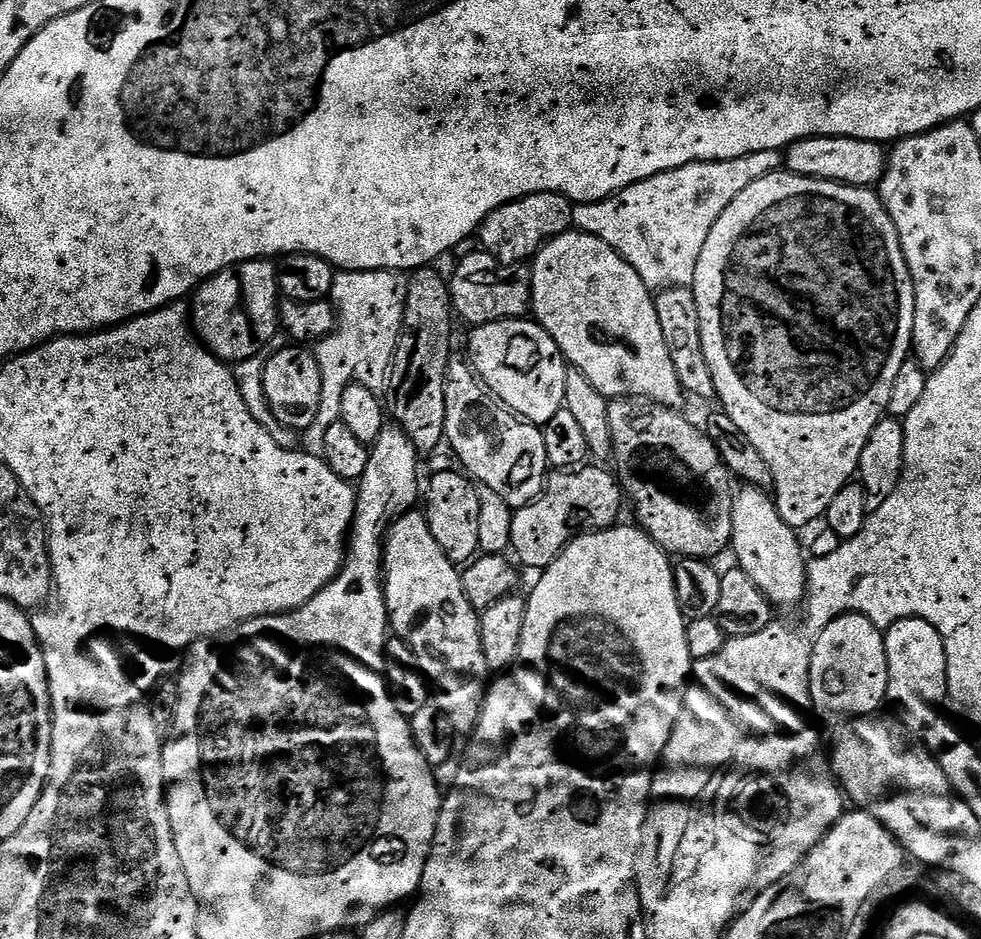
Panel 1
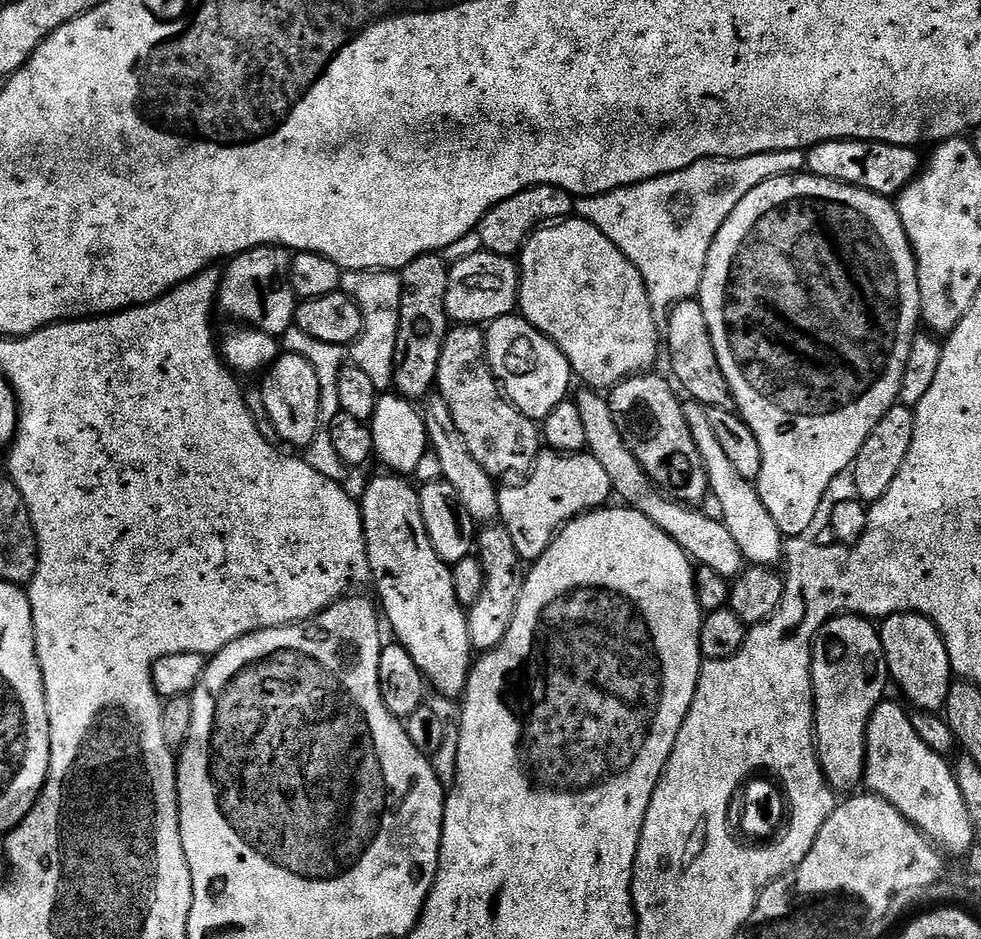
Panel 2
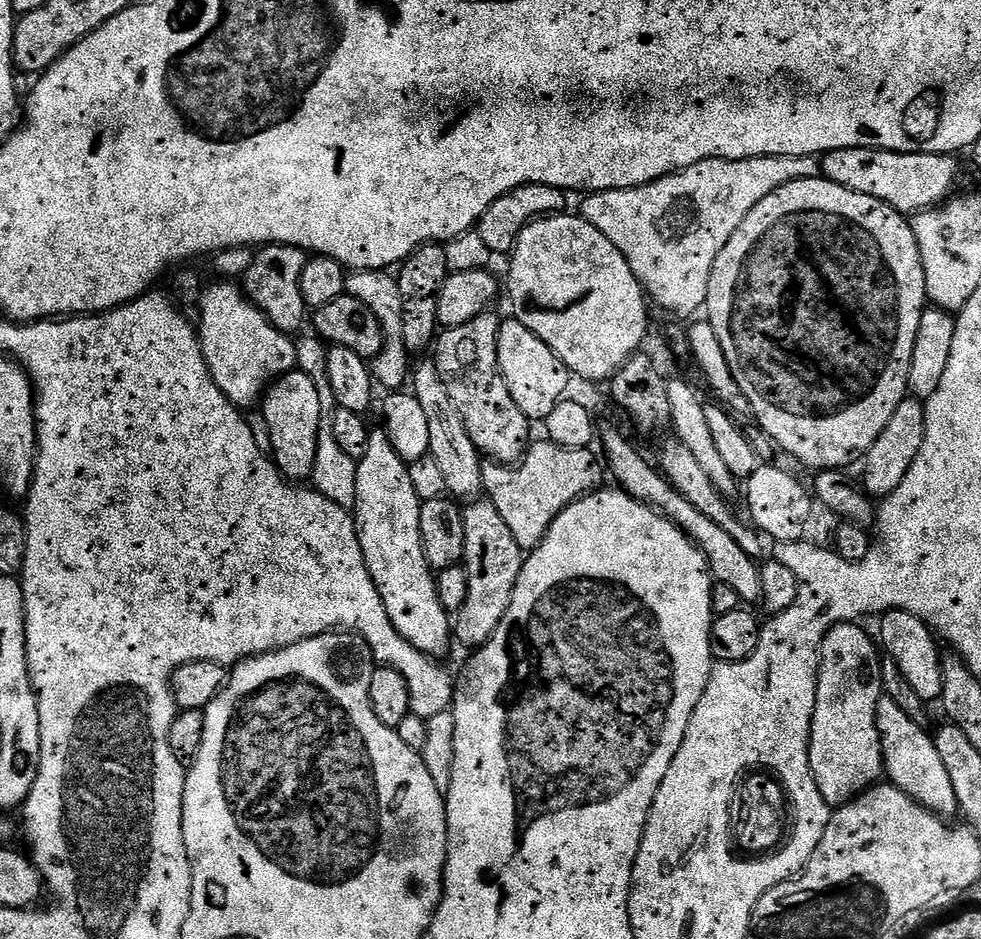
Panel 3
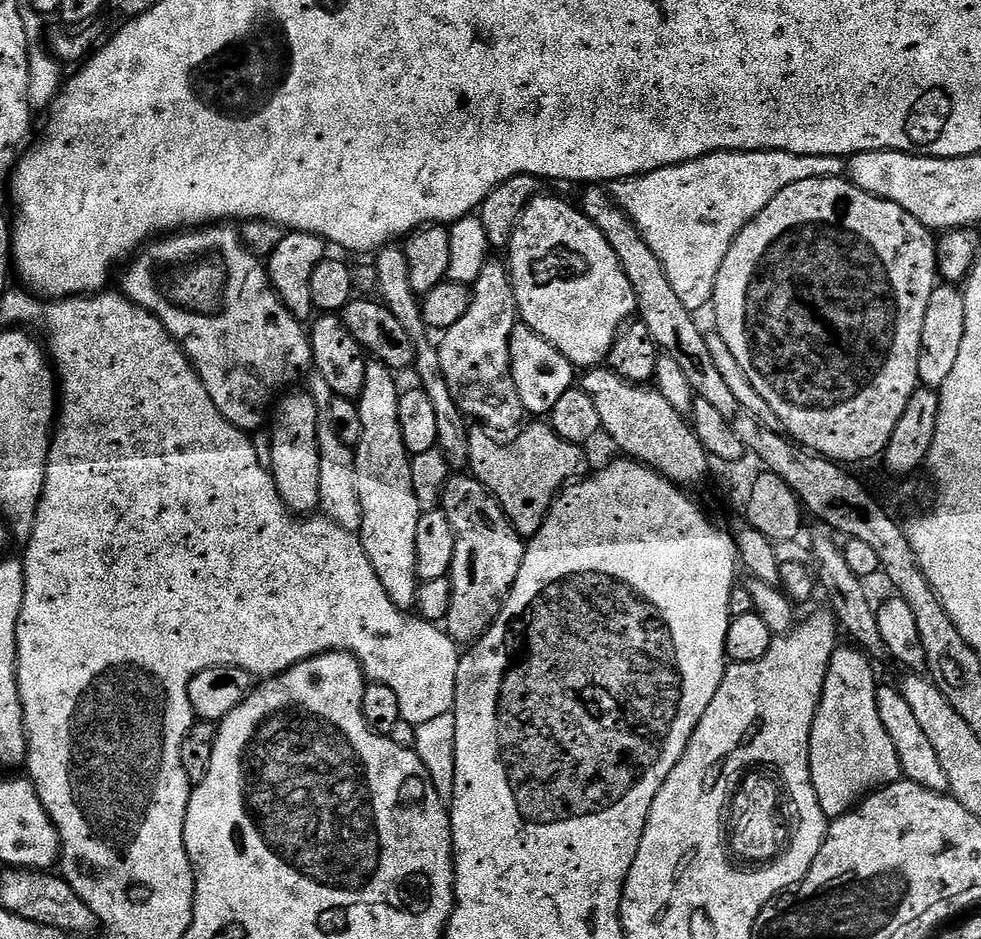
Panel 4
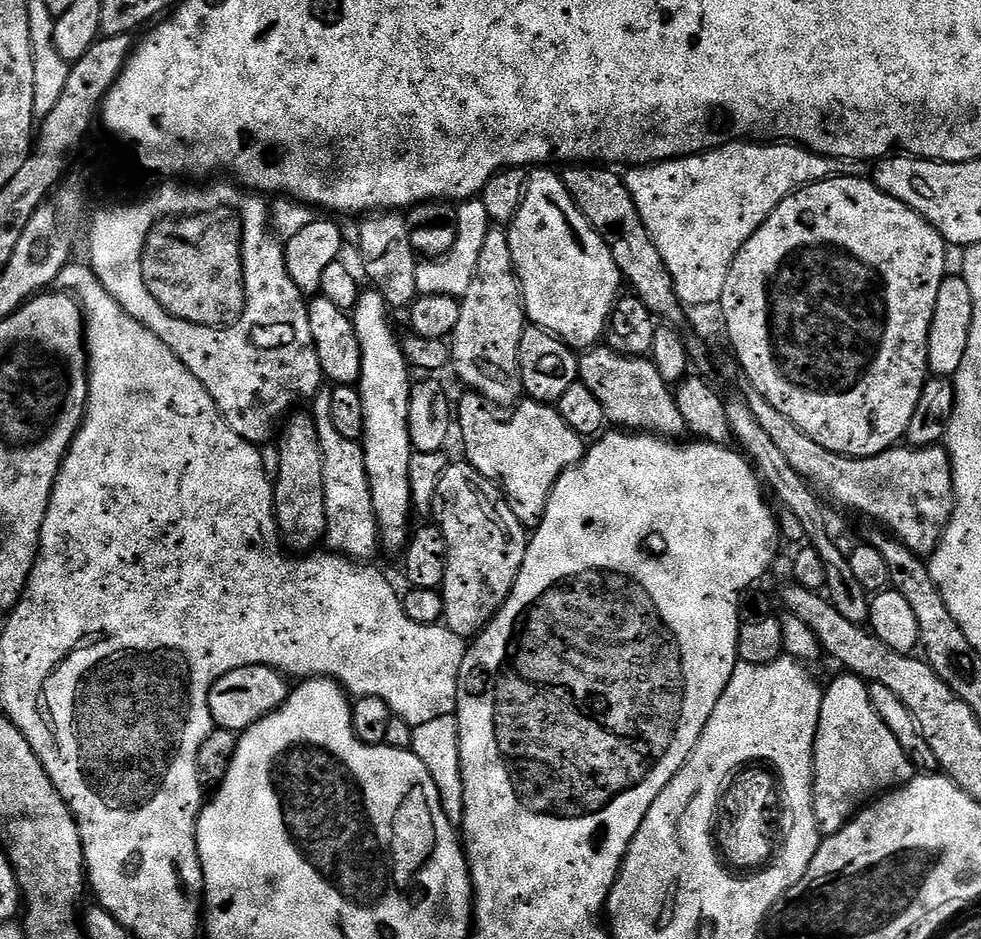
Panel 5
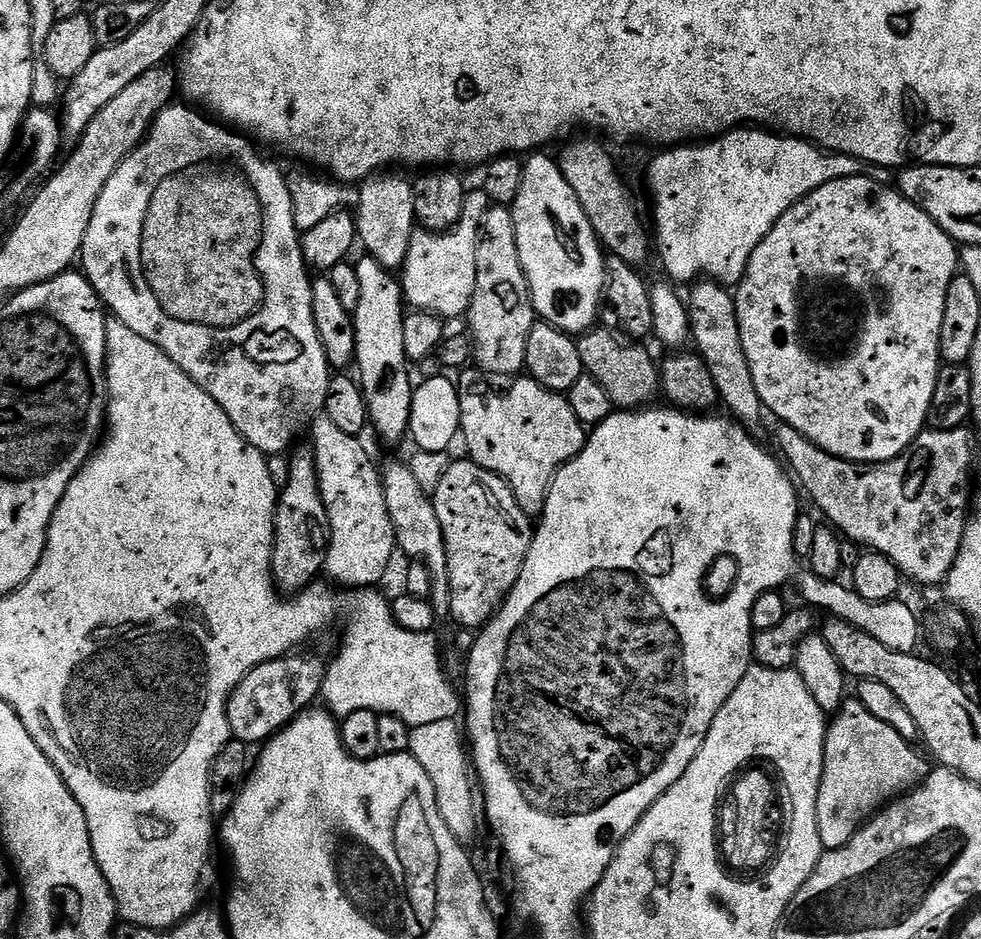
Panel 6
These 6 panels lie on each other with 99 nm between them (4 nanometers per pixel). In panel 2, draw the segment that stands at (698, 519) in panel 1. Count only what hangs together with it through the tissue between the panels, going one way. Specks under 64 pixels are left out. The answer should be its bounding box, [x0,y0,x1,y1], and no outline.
[607,375,710,505]

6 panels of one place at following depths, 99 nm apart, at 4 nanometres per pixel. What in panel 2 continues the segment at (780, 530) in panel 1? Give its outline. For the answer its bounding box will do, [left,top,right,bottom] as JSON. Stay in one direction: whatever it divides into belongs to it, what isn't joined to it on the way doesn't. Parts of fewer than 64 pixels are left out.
[684,403,785,565]

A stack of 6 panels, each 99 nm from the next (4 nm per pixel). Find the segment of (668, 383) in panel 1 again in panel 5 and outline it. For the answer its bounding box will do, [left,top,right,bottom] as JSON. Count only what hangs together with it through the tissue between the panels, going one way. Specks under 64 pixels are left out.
[508,168,622,350]

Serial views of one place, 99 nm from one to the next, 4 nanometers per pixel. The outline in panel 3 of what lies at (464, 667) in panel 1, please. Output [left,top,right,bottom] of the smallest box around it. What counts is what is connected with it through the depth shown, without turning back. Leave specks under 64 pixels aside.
[354,427,454,658]

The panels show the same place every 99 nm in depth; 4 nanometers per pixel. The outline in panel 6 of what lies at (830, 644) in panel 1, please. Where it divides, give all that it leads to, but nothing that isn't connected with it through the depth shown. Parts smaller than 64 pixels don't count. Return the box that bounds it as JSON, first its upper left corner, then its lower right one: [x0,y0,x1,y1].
[818,698,930,850]

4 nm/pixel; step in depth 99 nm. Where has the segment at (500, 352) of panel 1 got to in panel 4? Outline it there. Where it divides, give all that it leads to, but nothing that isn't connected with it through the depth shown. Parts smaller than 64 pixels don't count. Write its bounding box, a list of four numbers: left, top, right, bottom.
[510,322,574,418]

